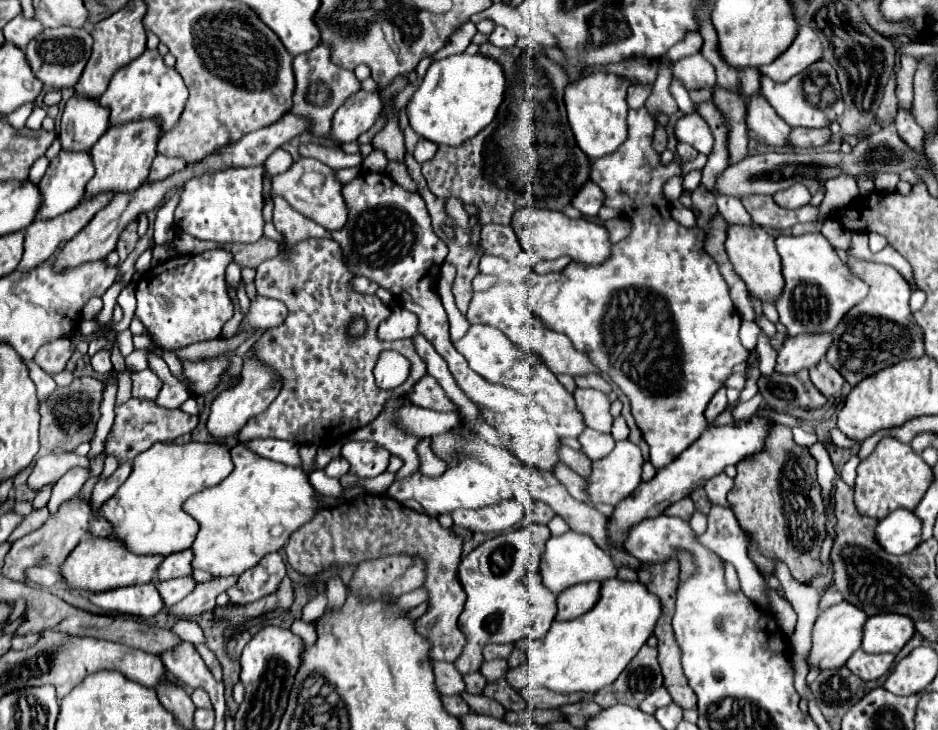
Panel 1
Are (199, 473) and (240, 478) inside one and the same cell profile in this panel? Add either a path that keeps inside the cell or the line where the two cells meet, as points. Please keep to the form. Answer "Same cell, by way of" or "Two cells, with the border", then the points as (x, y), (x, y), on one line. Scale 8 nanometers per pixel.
Two cells, with the border (197, 493), (220, 484), (224, 478), (227, 478), (232, 473), (234, 465), (231, 458)

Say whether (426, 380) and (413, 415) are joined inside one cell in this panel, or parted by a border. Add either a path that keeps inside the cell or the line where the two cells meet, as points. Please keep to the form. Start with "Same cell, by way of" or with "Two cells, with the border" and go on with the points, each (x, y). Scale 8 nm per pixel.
Two cells, with the border (408, 398), (414, 404), (417, 404), (418, 406), (424, 408), (433, 408), (440, 412), (459, 411)

